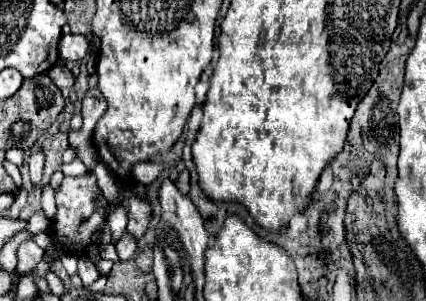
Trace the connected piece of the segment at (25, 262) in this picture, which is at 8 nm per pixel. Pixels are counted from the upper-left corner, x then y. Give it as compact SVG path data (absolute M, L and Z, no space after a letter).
M34 240L20 244L20 248L18 248L18 272L26 274L28 270L36 268L36 264L42 260L42 256L44 256L44 250L38 248Z

